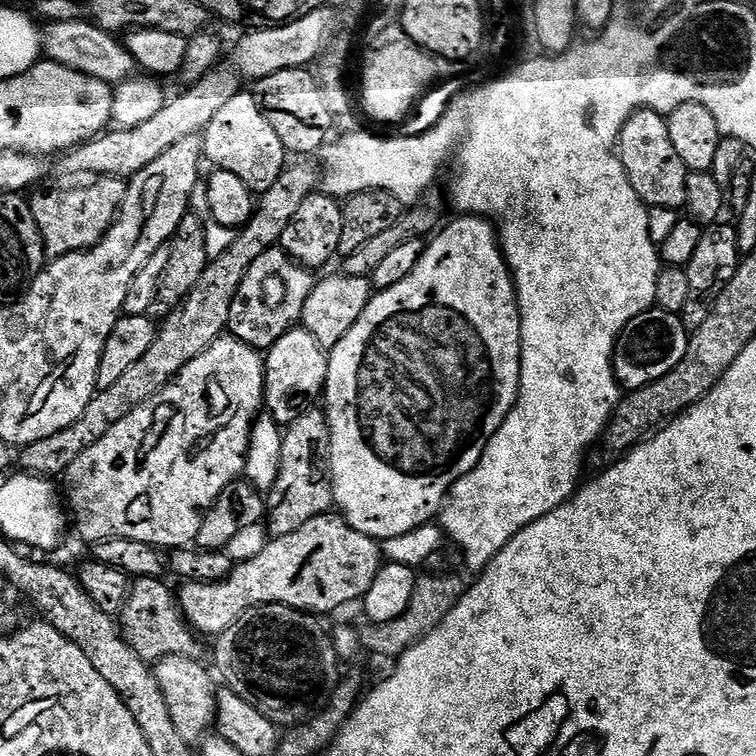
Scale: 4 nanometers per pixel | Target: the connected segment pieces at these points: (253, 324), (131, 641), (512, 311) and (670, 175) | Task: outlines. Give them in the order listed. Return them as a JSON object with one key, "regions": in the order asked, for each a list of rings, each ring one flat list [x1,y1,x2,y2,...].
{"regions":[[[283,248,270,249,254,262,254,266,250,266,250,270,246,270,246,278,242,278,242,286,238,286,230,307,227,331,251,348,272,348,282,334,300,324,300,315,306,306,306,298,310,298,313,283,313,273,291,260]],[[141,576,131,581,128,597,124,607,118,613,120,636,149,666,155,666,158,661,167,656,195,657,197,633,193,632,182,613,177,597,164,585,160,578]],[[461,215,460,220,453,222,449,228,441,227,427,241,422,258,418,258,418,266,414,266,414,270,410,270,410,275,402,278,402,282,398,282,398,286,390,286,386,290,376,292,371,302,366,306,366,310,362,310,362,318,358,318,358,322,354,322,354,326,350,326,350,334,346,334,346,338,342,338,342,342,338,342,338,346,334,346,328,352,328,377,324,383,323,403,328,403,326,407,326,415,328,425,330,426,330,446,332,454,330,463,332,465,332,495,334,497,335,507,338,509,339,515,343,516,346,523,354,526,354,530,358,530,362,534,366,534,370,539,377,542,383,542,390,538,398,538,402,534,410,534,410,530,420,528,423,524,435,521,439,517,447,499,448,491,455,486,470,470,474,470,478,463,475,455,468,456,468,451,473,454,483,452,484,445,490,442,492,435,502,426,502,422,507,418,509,412,516,405,516,393,518,391,518,381,520,379,520,308,516,305,516,282,512,278,512,271,508,269,508,261,504,259,504,251,500,248,498,232,489,221,479,216]],[[642,108,634,112,632,117,622,126,622,134,618,145,620,161,630,178,630,186,638,194,638,198,653,208,684,208,686,202,687,166,674,151,674,142,670,142,668,121,661,113]]]}

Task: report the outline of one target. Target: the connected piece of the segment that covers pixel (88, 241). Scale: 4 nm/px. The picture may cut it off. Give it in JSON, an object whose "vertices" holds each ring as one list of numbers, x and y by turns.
{"vertices":[[101,176,84,183,92,184,84,184,81,188,41,187,36,190,41,192,31,193,32,213,44,243,45,257,55,258,71,252,85,252,88,248,93,248,104,233,110,230,110,226,116,223,120,207,126,198,127,183,118,176]]}

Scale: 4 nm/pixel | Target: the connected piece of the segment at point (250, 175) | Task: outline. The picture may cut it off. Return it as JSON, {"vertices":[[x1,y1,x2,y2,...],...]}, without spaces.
{"vertices":[[241,90,237,96,230,98,202,133,204,155,213,169,235,174,242,178,253,193,263,194,278,182,286,167,286,153,278,134,270,127,270,122,262,114,255,95,251,91]]}

